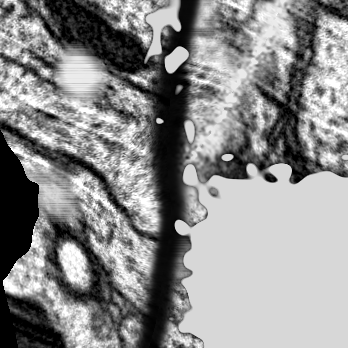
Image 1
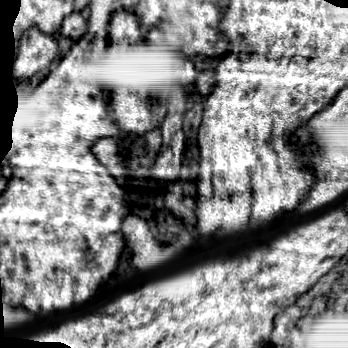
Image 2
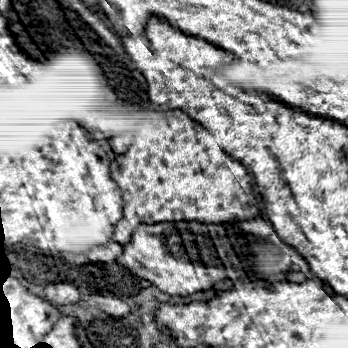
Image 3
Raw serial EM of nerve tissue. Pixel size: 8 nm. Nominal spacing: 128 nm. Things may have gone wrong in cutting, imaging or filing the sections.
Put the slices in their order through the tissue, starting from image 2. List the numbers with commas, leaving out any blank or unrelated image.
2, 1, 3

